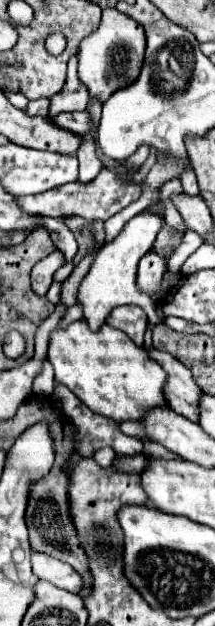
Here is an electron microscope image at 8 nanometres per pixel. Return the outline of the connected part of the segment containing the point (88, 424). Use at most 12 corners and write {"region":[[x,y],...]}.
{"region":[[56,385],[64,415],[76,425],[78,453],[100,447],[142,453],[142,441],[94,415],[74,393]]}

